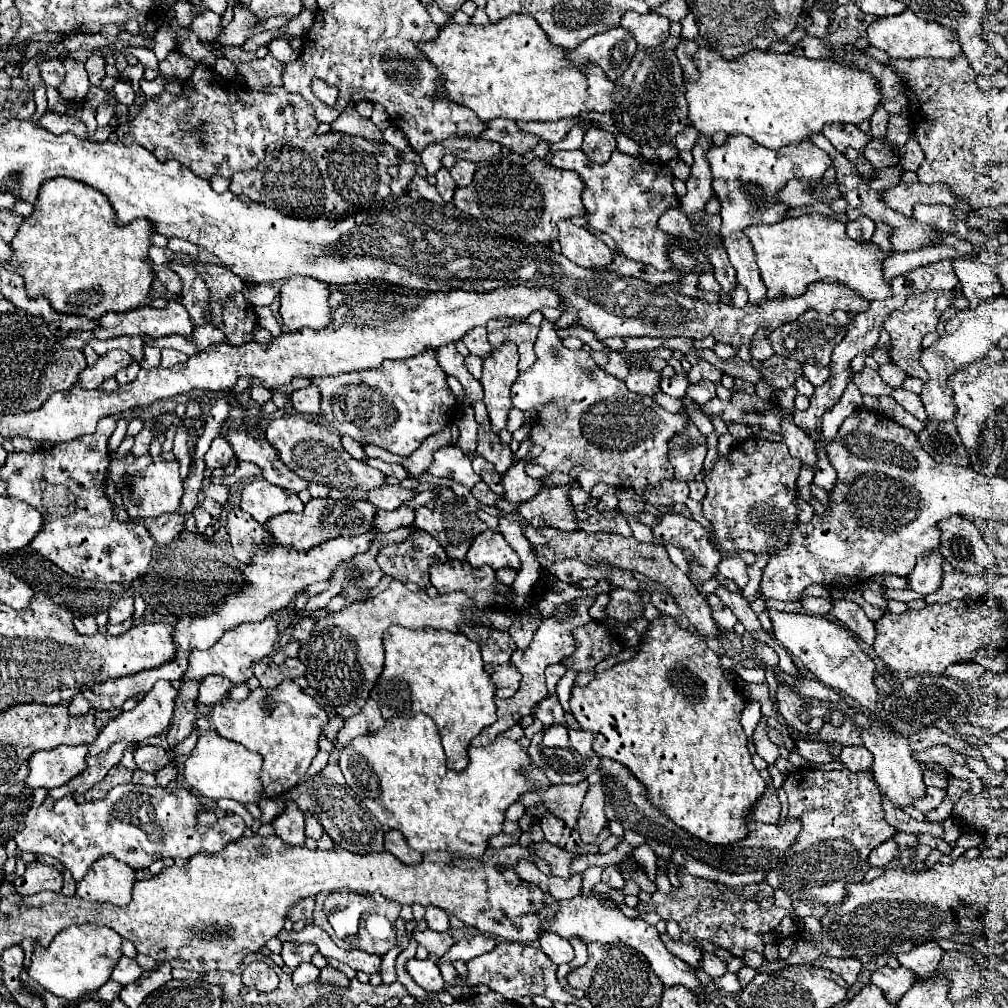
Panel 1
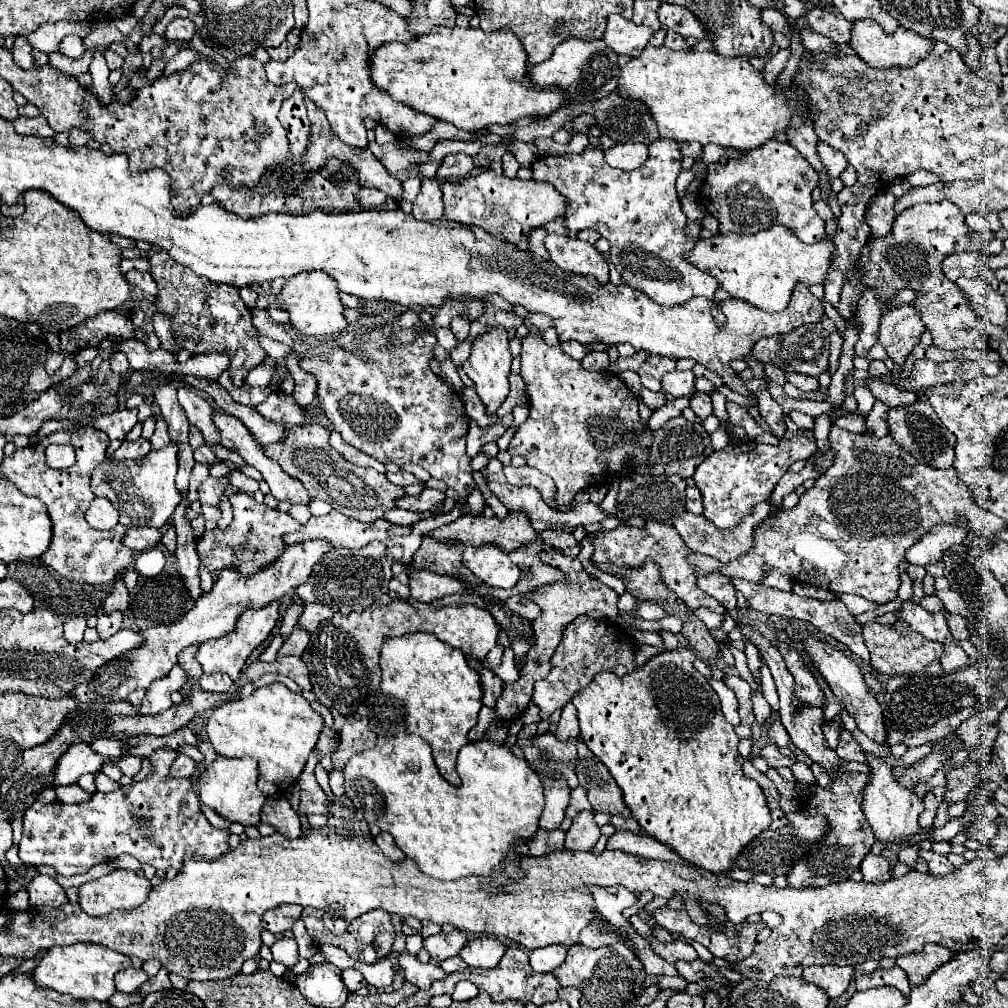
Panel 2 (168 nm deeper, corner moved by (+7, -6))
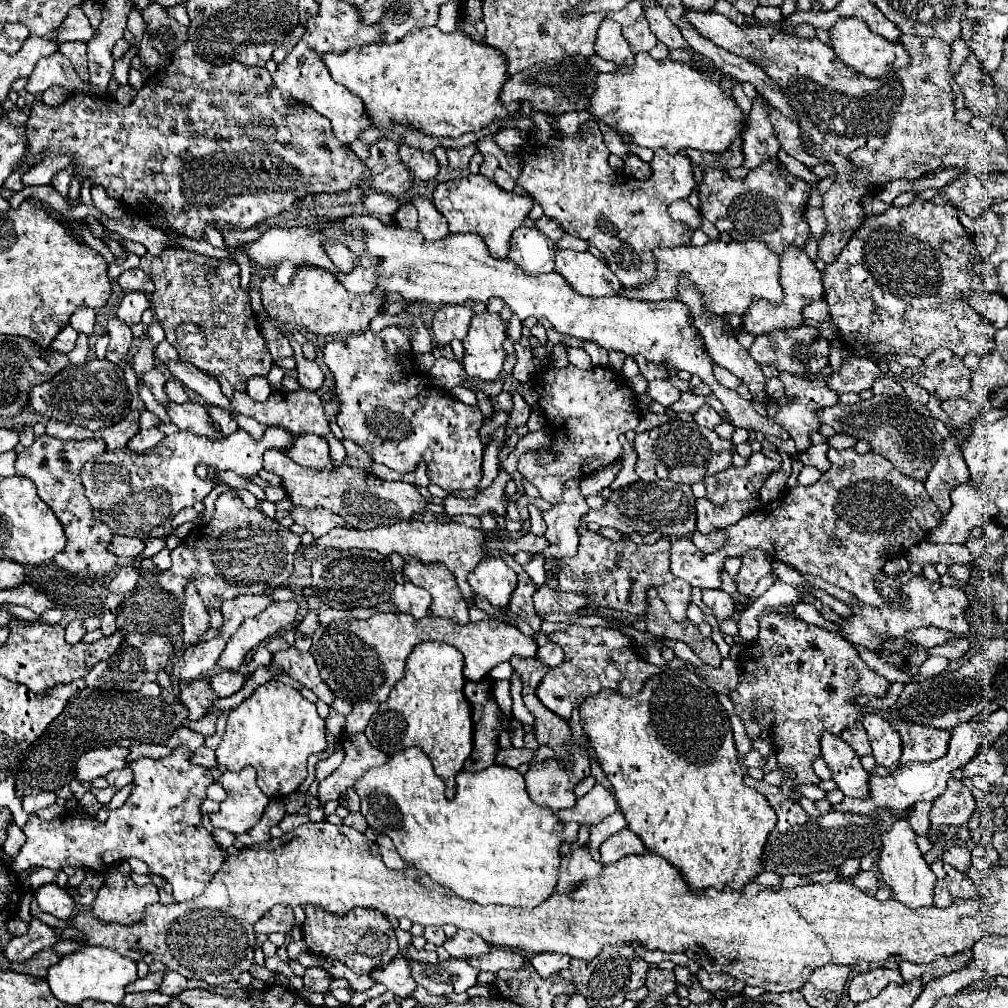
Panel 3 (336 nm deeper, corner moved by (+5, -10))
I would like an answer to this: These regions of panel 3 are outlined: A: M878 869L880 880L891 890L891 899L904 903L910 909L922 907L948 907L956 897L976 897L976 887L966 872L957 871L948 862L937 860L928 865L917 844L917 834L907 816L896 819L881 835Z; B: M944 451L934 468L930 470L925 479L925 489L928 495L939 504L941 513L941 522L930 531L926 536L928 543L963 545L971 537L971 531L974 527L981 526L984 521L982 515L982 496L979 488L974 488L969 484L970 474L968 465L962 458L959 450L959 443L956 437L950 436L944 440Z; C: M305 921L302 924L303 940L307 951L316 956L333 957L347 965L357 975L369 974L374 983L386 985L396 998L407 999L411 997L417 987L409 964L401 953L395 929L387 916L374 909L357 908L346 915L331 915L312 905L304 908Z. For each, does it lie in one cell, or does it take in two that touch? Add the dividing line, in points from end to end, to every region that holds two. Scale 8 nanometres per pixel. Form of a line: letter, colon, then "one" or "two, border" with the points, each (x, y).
A: two, border (930, 865), (929, 869), (936, 880), (932, 898), (933, 905)
B: two, border (968, 482), (961, 482), (951, 491), (951, 504), (949, 509), (943, 514)
C: two, border (400, 953), (384, 965), (376, 966), (369, 974)

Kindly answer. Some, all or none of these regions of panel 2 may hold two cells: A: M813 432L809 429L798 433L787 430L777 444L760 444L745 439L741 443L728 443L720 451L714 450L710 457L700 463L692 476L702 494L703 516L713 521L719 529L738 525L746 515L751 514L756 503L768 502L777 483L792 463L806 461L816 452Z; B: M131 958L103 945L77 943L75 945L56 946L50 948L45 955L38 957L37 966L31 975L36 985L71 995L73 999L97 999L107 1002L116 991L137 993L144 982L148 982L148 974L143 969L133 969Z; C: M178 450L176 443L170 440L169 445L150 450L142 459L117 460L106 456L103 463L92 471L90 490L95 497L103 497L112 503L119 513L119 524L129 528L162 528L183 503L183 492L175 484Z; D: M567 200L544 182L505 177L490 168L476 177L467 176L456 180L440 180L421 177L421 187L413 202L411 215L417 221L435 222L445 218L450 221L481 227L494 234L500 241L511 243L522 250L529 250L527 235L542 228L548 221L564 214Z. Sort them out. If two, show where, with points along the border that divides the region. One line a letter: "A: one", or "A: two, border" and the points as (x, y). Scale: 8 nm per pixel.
A: one
B: two, border (130, 965), (128, 968), (120, 970), (114, 976), (114, 985), (117, 990)
C: one
D: two, border (440, 180), (438, 185), (445, 217)

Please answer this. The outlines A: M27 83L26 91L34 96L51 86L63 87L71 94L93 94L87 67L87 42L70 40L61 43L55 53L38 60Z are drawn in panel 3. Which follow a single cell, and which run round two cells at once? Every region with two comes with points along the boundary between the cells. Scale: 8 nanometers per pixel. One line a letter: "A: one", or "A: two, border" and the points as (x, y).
A: two, border (60, 49), (69, 59), (77, 76), (86, 85), (89, 85)

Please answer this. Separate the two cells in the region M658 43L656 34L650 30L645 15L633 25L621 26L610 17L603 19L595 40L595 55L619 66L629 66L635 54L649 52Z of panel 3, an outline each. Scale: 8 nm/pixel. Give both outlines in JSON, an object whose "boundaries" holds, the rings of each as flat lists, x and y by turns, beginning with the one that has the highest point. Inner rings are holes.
{"boundaries":[[[645,15,640,16,633,25,623,26,622,33,627,42,630,42,631,50,635,54,649,52,658,43,658,38,650,30,650,24,647,23]],[[610,17,603,19,597,31,595,55,619,66,629,66,635,61,635,53,622,33,622,26]]]}

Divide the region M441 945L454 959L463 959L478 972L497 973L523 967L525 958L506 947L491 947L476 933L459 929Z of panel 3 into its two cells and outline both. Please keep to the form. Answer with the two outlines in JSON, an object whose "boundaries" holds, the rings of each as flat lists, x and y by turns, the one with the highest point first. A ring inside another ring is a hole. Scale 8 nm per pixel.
{"boundaries":[[[459,929,455,934,454,937,448,937,441,945,451,958,466,960,468,957,491,951,492,947,476,933]],[[492,947,486,954,468,957,470,966,478,969,478,972,497,973,501,970,517,970,523,967,525,958,516,951,506,947]]]}

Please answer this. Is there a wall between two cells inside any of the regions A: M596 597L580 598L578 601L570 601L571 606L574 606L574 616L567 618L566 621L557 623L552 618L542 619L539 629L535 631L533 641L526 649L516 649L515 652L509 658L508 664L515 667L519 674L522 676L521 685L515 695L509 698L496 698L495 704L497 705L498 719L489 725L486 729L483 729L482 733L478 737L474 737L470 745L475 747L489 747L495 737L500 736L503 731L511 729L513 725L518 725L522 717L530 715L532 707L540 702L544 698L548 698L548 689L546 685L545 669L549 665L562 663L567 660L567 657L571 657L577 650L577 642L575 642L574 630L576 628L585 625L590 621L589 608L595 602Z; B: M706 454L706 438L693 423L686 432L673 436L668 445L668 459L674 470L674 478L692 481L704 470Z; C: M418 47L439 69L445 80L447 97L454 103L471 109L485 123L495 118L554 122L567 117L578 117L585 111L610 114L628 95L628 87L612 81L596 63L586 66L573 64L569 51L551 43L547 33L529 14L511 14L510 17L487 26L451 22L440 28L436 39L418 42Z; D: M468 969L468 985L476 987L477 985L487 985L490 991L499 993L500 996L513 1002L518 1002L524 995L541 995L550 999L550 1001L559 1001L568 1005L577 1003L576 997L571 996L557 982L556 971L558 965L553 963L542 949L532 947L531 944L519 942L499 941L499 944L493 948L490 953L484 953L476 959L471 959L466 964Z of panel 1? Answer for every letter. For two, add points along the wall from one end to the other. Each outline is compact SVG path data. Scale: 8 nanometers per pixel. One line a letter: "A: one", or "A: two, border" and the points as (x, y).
A: one
B: one
C: one
D: one

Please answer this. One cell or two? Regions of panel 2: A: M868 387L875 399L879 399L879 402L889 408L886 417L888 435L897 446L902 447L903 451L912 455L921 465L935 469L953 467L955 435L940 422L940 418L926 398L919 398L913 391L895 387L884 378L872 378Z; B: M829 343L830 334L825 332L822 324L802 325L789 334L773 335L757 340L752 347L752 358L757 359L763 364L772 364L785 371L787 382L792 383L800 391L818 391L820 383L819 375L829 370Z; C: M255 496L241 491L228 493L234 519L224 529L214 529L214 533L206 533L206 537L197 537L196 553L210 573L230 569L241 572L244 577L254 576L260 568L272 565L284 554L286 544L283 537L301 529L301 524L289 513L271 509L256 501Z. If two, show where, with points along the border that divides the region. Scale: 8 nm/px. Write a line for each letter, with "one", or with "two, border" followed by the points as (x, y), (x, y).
A: two, border (919, 398), (911, 403), (889, 408)
B: two, border (785, 372), (793, 371), (816, 377)
C: one

